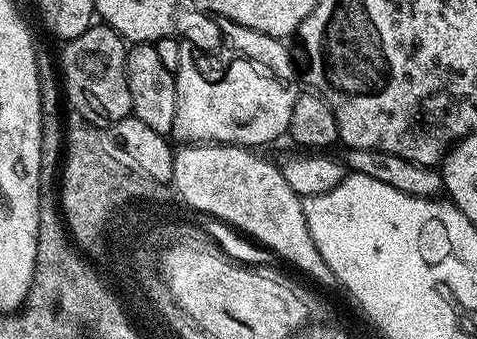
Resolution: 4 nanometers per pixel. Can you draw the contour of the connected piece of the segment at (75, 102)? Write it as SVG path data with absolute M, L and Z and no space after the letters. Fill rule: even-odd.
M105 23L91 24L84 31L84 35L76 35L76 39L65 42L62 48L62 61L60 57L60 81L64 86L64 97L70 100L69 108L79 112L83 119L96 126L105 127L116 123L120 119L131 116L132 95L128 91L126 78L126 50L127 42Z

